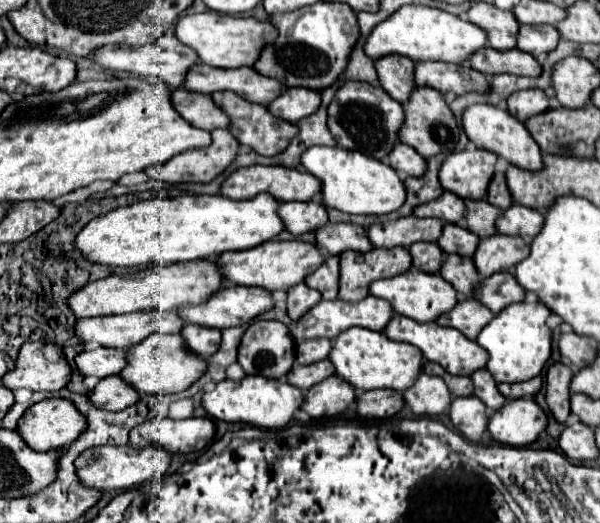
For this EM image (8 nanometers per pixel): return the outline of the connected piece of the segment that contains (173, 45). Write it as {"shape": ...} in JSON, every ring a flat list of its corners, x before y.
{"shape":[[167,30,157,42,153,44,145,44,141,48,125,48,125,46,101,46,97,50,93,50,89,54,89,60,97,62,99,66,113,70,113,72,131,72,139,78,147,78,147,76,155,76,161,78,163,82,167,82,173,88,179,88,183,84,183,74,187,74,187,66,195,64,195,52,187,50,187,46,183,46,177,38,173,40,171,30]]}

